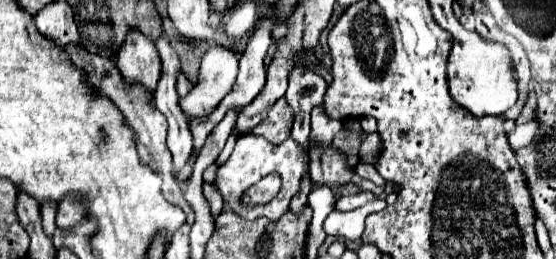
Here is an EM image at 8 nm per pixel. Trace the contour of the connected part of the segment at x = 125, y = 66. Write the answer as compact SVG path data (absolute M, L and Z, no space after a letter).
M131 29L123 45L119 47L115 61L119 63L119 69L123 71L123 77L129 79L129 83L143 83L151 87L151 91L155 89L155 83L159 81L161 63L151 37Z

